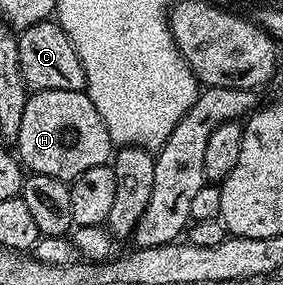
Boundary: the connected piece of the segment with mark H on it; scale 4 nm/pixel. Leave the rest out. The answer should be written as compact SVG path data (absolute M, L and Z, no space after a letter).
M39 89L27 96L16 156L31 174L48 175L69 183L84 171L107 164L115 149L104 119L100 119L100 111L92 107L92 99L83 90Z

